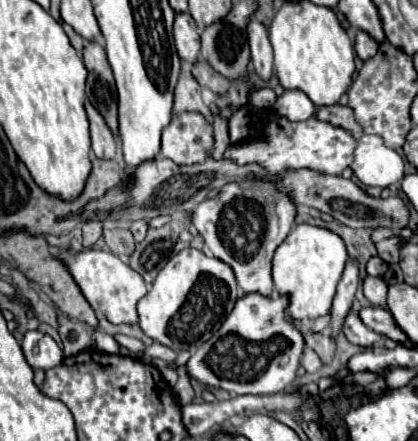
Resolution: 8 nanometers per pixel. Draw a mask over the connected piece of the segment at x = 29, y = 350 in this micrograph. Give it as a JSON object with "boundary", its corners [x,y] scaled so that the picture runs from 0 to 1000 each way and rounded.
{"boundary":[[[69,748],[50,776],[50,789],[79,839],[117,839],[151,821],[151,798],[136,776],[93,748]]]}

